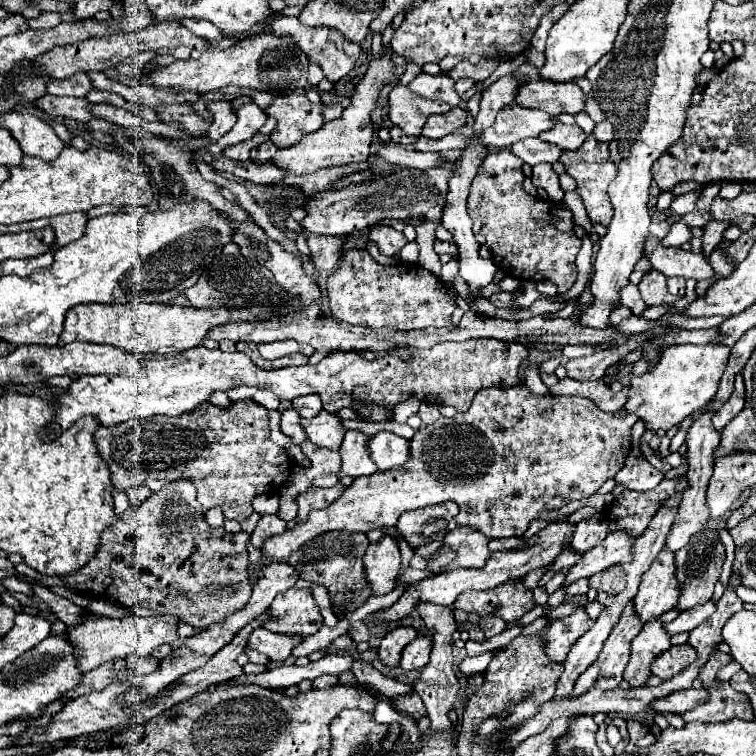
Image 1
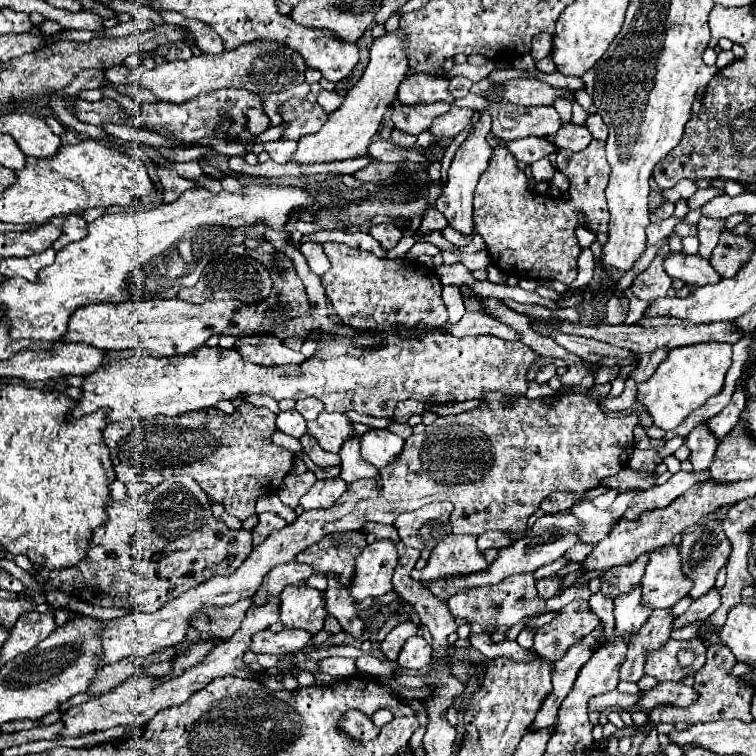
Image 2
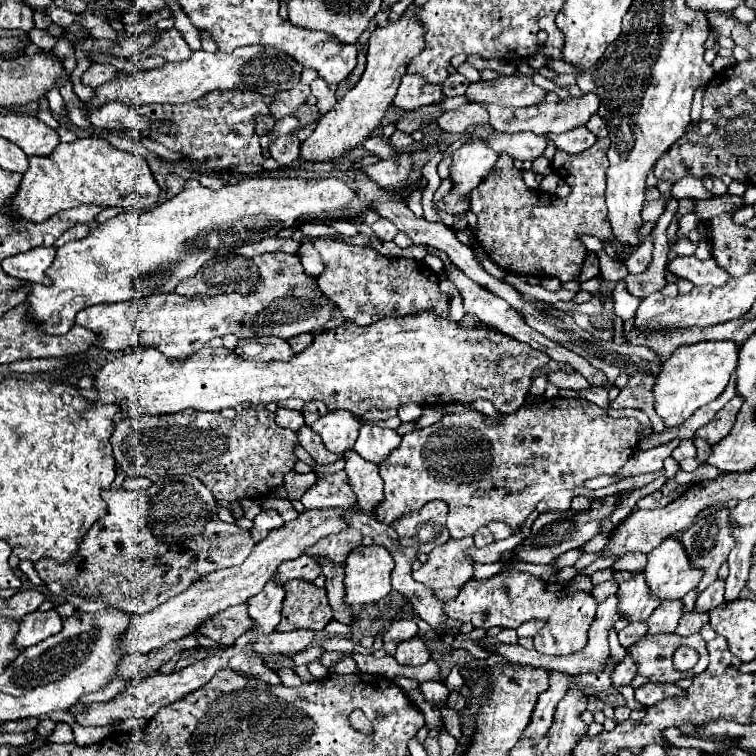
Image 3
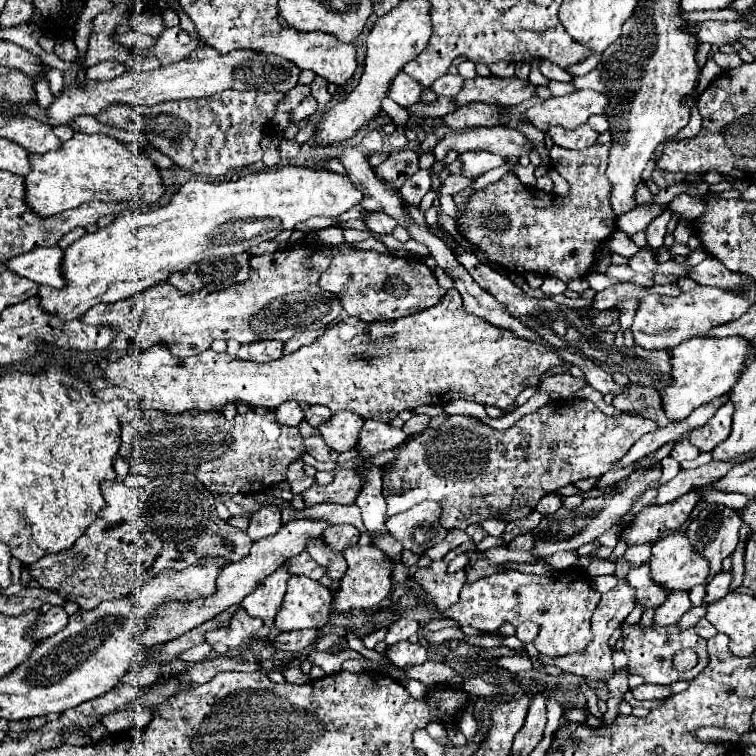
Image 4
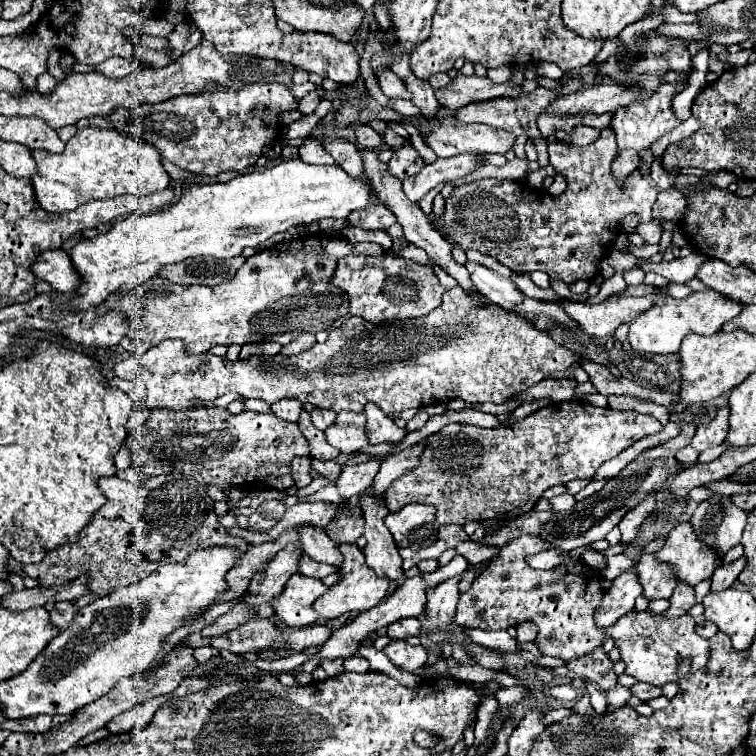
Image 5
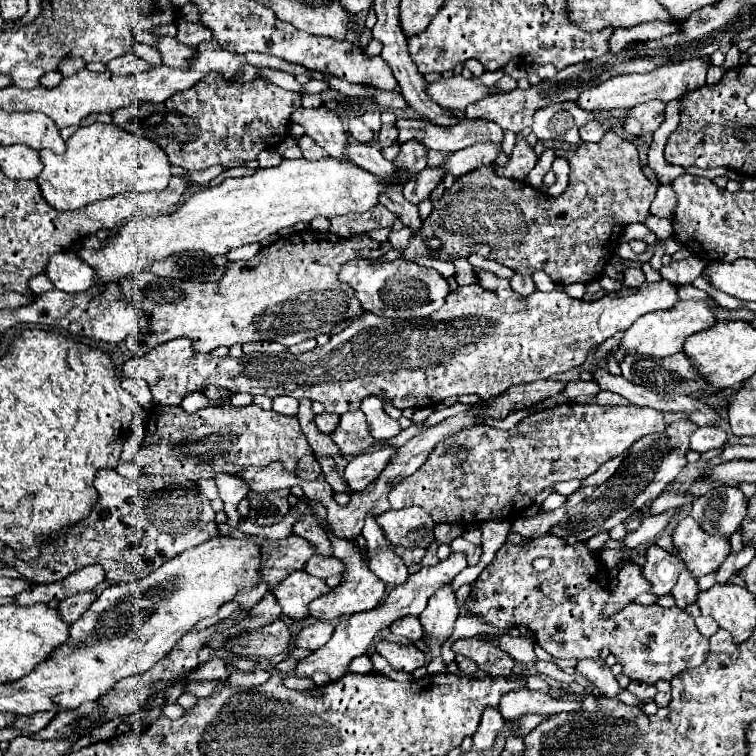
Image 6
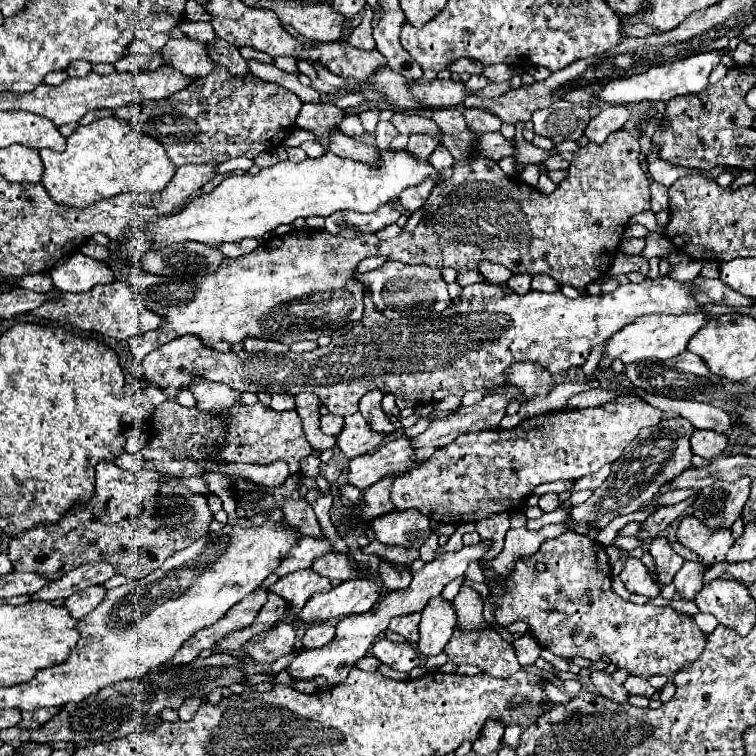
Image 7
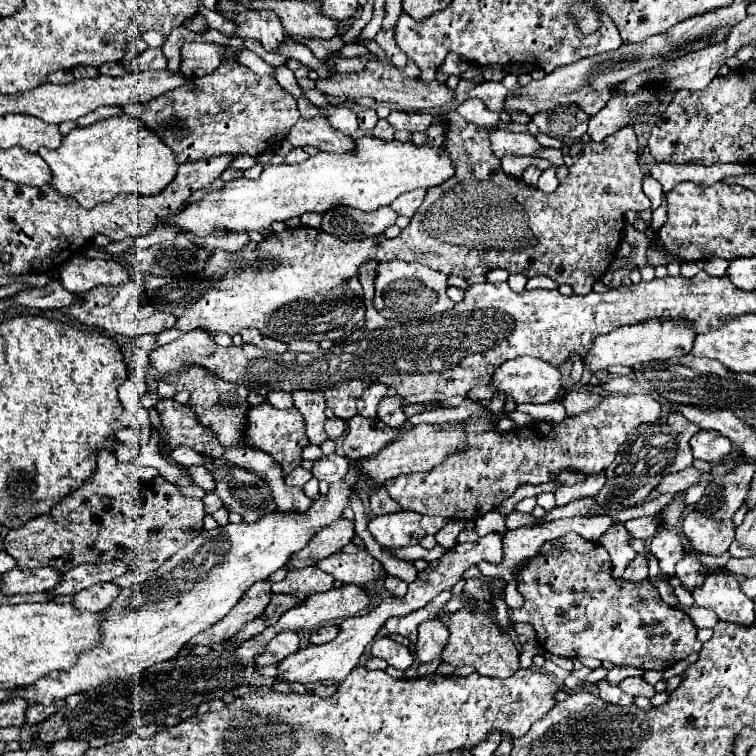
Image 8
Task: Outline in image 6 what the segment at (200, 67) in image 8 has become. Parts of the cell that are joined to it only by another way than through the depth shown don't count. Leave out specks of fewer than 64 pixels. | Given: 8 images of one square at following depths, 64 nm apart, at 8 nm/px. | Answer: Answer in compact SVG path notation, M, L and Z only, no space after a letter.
M168 36L160 38L156 48L162 54L162 64L168 64L168 66L188 64L188 60L192 58L192 52L196 52L196 48L180 44L180 42L176 42L174 38L168 38Z

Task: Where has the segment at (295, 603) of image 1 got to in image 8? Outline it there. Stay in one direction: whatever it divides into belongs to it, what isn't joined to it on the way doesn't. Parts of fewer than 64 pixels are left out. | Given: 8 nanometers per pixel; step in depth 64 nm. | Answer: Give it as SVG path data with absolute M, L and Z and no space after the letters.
M316 566L290 570L282 582L272 584L274 594L290 594L296 596L300 602L304 602L308 596L316 592L328 592L332 590L332 576L326 572L320 572Z

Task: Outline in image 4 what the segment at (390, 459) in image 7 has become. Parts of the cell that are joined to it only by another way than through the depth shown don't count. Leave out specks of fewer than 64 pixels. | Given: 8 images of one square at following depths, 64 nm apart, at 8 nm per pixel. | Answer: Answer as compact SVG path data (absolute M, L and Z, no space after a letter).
M338 470L330 484L314 484L308 488L302 498L306 506L336 502L336 504L354 504L360 490L360 476L356 470Z

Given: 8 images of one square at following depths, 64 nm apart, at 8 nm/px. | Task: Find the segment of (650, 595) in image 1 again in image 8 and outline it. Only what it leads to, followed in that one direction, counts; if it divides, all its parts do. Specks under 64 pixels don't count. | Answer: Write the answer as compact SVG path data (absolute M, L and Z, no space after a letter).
M692 510L682 522L682 532L696 552L720 556L732 544L734 524L732 520L726 522L708 520L704 514Z

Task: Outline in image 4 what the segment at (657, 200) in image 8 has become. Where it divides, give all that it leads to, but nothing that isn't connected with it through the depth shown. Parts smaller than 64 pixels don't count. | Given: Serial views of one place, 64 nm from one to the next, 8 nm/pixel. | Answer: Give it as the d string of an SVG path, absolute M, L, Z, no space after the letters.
M690 194L676 196L666 208L672 210L674 214L680 214L680 218L686 218L686 220L694 220L702 216L706 210L706 206L700 204L700 196L690 196Z

